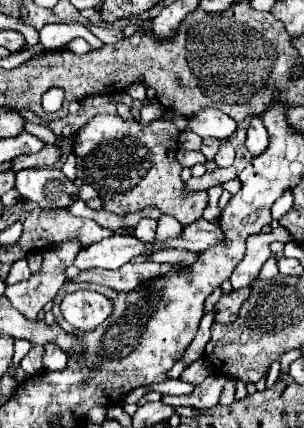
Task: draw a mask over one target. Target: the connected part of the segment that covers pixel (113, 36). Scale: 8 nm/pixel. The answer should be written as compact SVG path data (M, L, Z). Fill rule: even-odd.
M89 25L87 29L91 29L95 33L95 37L99 37L103 43L117 43L117 41L121 41L125 37L123 31L113 29L109 25Z

